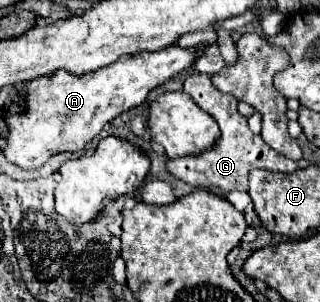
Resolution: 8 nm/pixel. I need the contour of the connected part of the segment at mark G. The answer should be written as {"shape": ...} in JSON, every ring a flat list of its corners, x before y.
{"shape":[[205,73,189,75,185,79,183,91,189,93,193,97,193,101,219,123,221,139,217,141,217,145,213,149,199,153,193,159,191,157,169,159,167,169,173,177,177,177,193,187,203,187,203,189,219,187,221,191,229,193,229,191,247,191,247,175,253,169,267,169,267,171,281,171,281,173,293,173,297,169,297,163,293,159,287,159,281,153,275,153,275,149,271,149,261,139,261,135,255,135,249,131,247,119,237,113,235,97,229,97,229,95,217,91,213,87,209,75,205,75]]}

